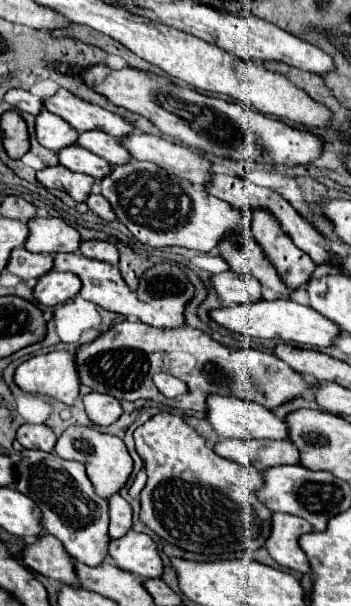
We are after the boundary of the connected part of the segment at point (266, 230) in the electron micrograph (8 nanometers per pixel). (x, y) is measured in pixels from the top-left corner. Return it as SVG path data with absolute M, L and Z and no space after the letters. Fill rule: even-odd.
M252 211L252 223L254 237L268 259L274 263L280 279L288 287L302 287L316 269L310 255L298 249L294 241L282 233L282 227L278 227L278 221L274 215L270 215L270 211Z

